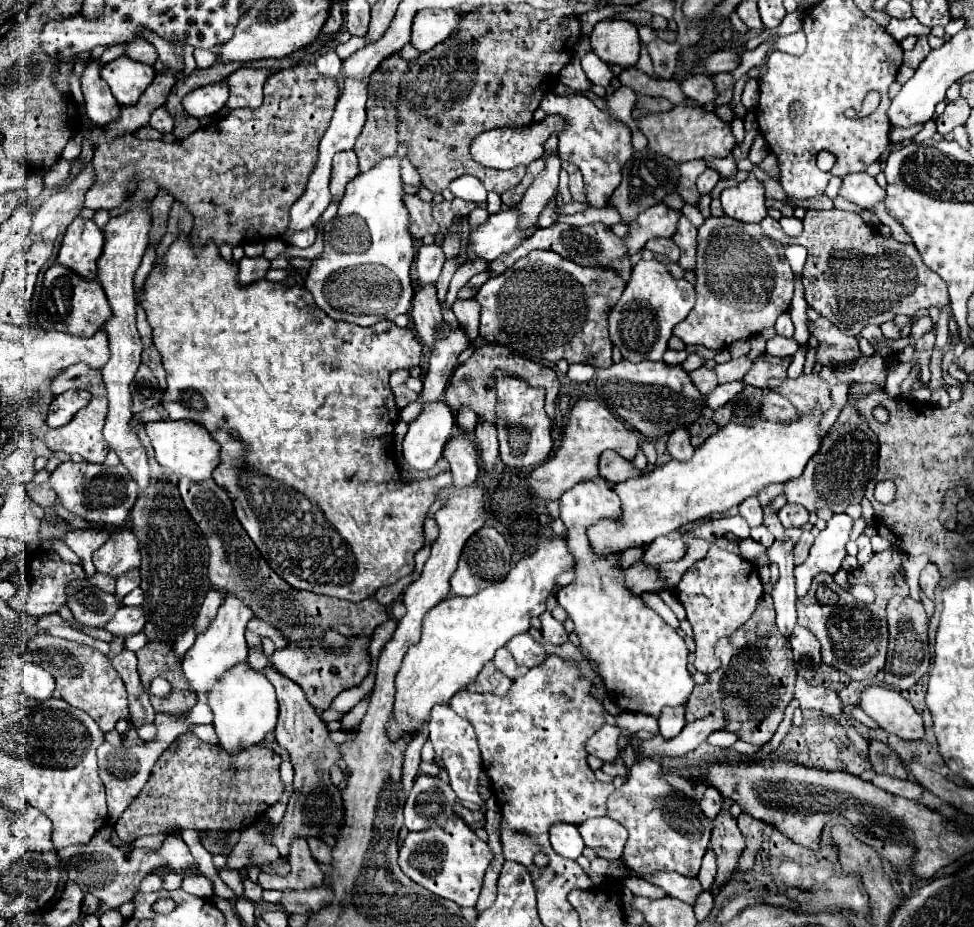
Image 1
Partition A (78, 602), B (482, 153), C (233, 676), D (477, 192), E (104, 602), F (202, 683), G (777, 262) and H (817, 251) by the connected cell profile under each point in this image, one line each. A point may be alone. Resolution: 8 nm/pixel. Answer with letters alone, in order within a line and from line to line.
A E
B
C
D
F
G
H

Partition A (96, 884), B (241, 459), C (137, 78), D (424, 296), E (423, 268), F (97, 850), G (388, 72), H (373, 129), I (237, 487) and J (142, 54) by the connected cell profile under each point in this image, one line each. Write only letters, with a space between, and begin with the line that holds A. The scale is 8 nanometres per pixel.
A F
B I
C
D
E
G H
J

